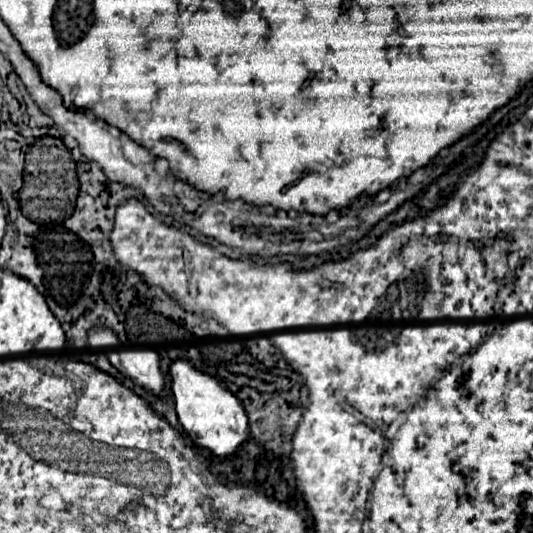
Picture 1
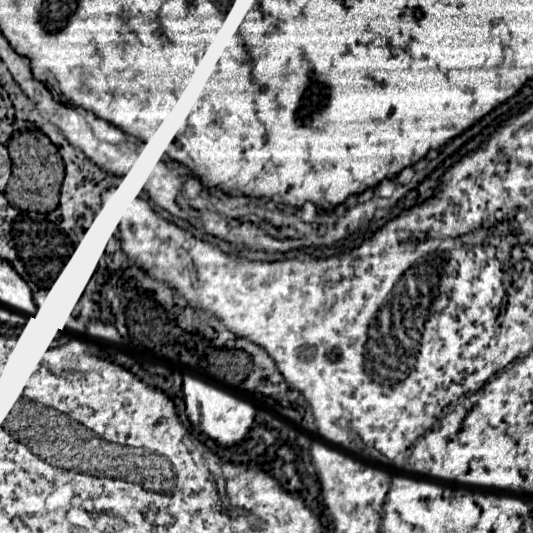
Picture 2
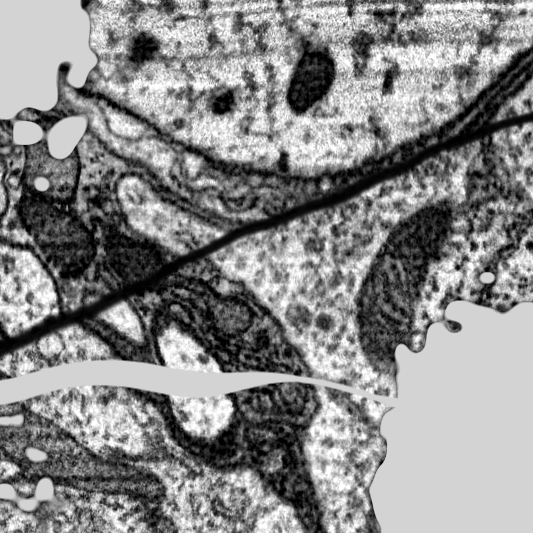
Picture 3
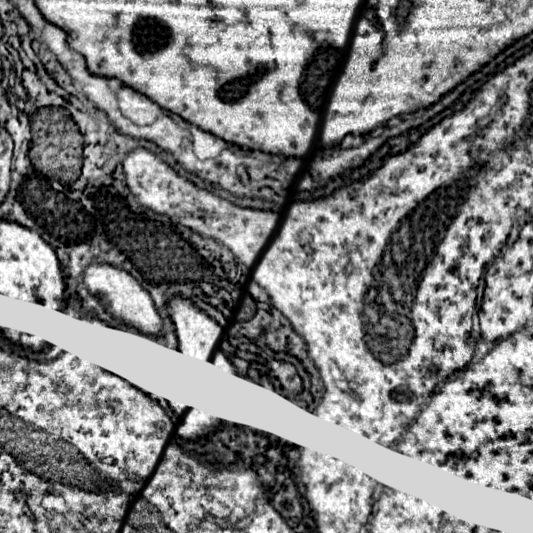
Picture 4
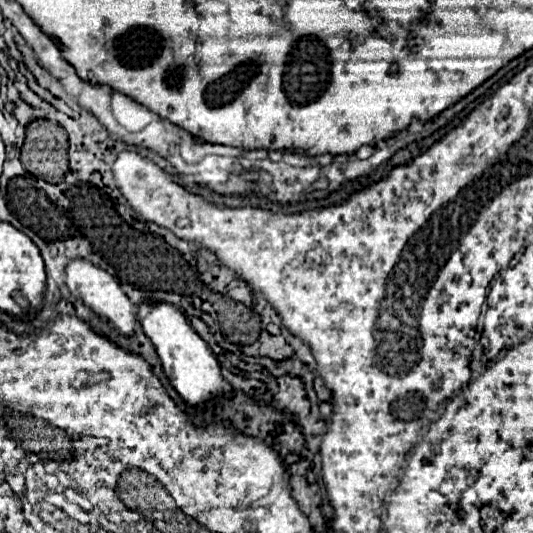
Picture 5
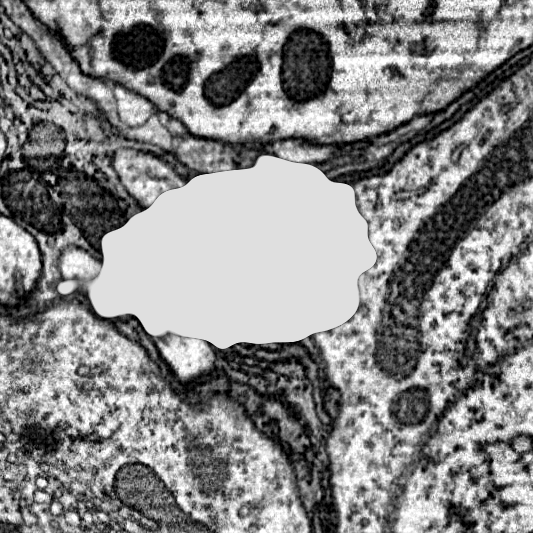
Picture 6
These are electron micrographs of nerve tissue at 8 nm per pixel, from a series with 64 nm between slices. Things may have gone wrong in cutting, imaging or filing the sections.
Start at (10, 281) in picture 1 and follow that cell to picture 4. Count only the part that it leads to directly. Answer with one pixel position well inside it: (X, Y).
(4, 257)

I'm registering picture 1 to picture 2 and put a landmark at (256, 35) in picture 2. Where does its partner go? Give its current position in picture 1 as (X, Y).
(253, 33)

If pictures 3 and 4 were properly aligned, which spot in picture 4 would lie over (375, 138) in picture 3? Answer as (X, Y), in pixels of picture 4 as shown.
(357, 124)

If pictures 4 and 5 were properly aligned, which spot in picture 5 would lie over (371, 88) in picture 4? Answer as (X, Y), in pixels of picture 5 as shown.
(382, 104)

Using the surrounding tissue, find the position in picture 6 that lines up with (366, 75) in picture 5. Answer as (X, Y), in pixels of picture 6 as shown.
(366, 75)

